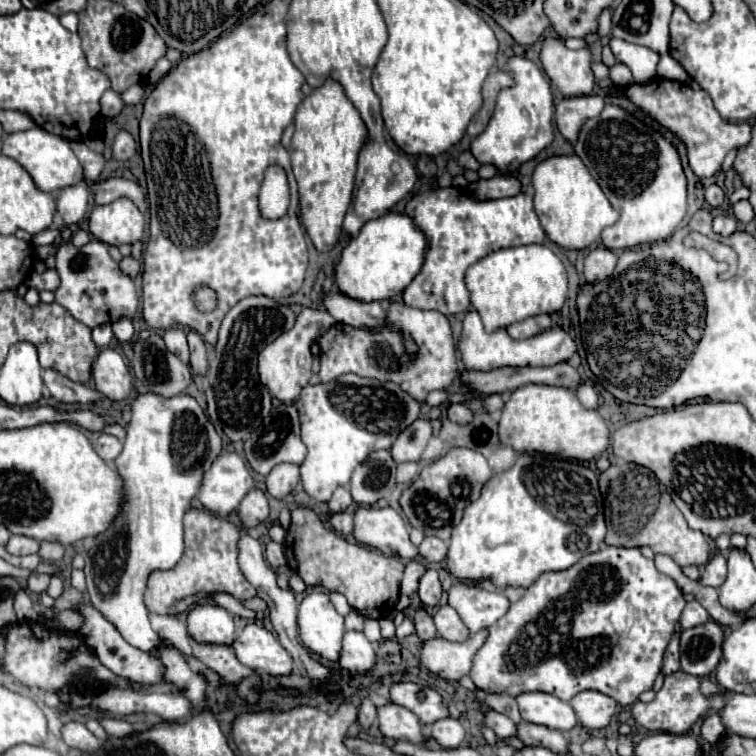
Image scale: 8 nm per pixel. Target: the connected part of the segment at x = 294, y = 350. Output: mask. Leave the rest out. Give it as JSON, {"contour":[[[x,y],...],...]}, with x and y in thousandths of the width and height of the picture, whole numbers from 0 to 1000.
{"contour":[[[402,406],[392,422],[392,430],[344,464],[341,496],[344,496],[344,504],[354,512],[354,517],[365,528],[370,528],[373,533],[384,533],[397,522],[399,512],[407,509],[410,493],[413,493],[413,478],[415,478],[410,467],[410,456],[439,430],[444,430],[444,422],[434,411],[418,411],[418,409]]]}

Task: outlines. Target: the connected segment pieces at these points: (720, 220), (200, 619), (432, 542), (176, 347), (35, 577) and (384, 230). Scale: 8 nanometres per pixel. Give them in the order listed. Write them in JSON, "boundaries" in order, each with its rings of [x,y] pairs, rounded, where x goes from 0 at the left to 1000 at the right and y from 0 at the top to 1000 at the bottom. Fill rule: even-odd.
{"boundaries":[[[[950,284],[944,287],[944,308],[950,311],[968,311],[974,306],[974,290],[971,287],[963,287],[963,284]]],[[[265,798],[249,811],[249,837],[262,851],[307,853],[310,821],[299,806],[280,798]]],[[[561,710],[561,716],[556,718],[556,734],[563,739],[563,742],[587,742],[590,739],[590,729],[593,729],[593,721],[579,713],[579,710]]],[[[222,435],[222,438],[217,438],[214,448],[217,448],[220,459],[228,467],[233,467],[243,480],[249,480],[249,456],[246,456],[243,438],[238,438],[238,435]]],[[[42,758],[40,766],[37,766],[37,779],[48,787],[58,784],[63,779],[63,771],[66,771],[66,761],[53,761],[53,758]]],[[[511,282],[508,287],[492,290],[455,327],[455,332],[450,337],[450,348],[442,353],[444,382],[450,388],[466,393],[466,396],[474,396],[474,398],[513,398],[513,396],[521,396],[526,388],[534,385],[534,380],[542,377],[548,364],[556,358],[556,353],[561,348],[561,332],[563,332],[563,313],[556,306],[550,306],[542,287],[537,287],[532,282]]]]}

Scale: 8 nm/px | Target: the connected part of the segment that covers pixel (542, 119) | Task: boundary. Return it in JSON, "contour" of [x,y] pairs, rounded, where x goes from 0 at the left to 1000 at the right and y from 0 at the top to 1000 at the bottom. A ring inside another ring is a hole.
{"contour":[[[677,75],[672,89],[680,102],[680,115],[664,118],[657,128],[653,152],[646,168],[624,187],[622,200],[638,218],[653,218],[661,229],[677,229],[690,216],[709,208],[734,181],[731,124],[717,94],[696,75]]]}

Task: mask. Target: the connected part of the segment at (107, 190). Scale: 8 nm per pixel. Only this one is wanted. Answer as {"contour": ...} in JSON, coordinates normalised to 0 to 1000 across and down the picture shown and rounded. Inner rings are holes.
{"contour":[[[146,234],[135,242],[122,242],[119,245],[119,253],[124,258],[124,266],[127,271],[140,271],[140,269],[148,269],[151,263],[156,261],[169,261],[175,263],[185,279],[193,279],[193,263],[190,263],[190,255],[185,250],[185,245],[169,239],[169,237],[159,237],[159,234]]]}

